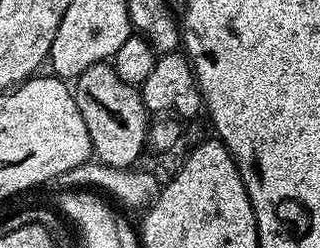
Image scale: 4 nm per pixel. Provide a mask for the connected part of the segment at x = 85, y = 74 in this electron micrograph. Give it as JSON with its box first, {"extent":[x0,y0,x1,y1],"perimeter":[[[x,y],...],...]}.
{"extent":[73,61,149,168],"perimeter":[[[106,61],[81,71],[81,75],[74,78],[73,92],[77,111],[81,111],[81,119],[85,119],[89,131],[94,160],[111,168],[132,168],[143,153],[143,145],[145,149],[149,141],[149,114],[142,92],[125,83],[125,79],[117,75],[114,64]]]}

